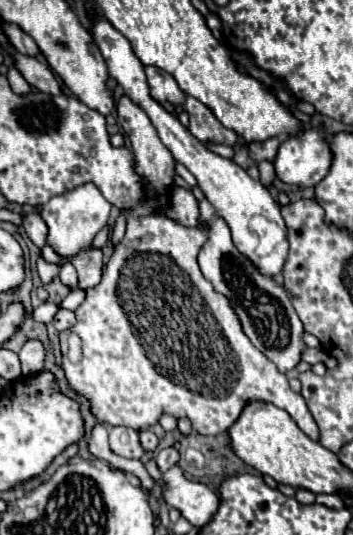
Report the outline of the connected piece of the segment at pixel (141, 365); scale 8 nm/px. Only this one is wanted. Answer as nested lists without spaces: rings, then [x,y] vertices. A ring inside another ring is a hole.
[[[122,95],[122,97],[118,99],[118,103],[116,103],[116,115],[118,115],[118,125],[122,127],[124,135],[126,135],[126,137],[130,139],[130,143],[132,143],[132,153],[134,153],[134,157],[136,157],[136,171],[138,171],[140,177],[144,179],[144,185],[146,185],[146,191],[148,191],[148,201],[144,201],[142,205],[138,205],[138,207],[128,215],[126,235],[124,235],[124,239],[114,247],[114,253],[112,253],[112,257],[110,257],[110,261],[106,263],[106,269],[104,269],[104,273],[102,273],[100,285],[88,289],[88,291],[86,291],[86,301],[76,309],[78,323],[76,323],[72,329],[60,333],[62,367],[64,367],[64,371],[66,371],[66,377],[68,377],[70,385],[72,385],[72,389],[74,389],[76,393],[82,393],[82,395],[90,401],[90,405],[92,405],[92,413],[94,413],[100,421],[104,421],[104,423],[108,423],[108,425],[126,425],[126,427],[132,427],[132,429],[144,429],[144,427],[148,427],[148,425],[158,423],[158,419],[160,419],[162,413],[172,413],[174,417],[188,417],[188,419],[192,421],[192,429],[198,431],[198,433],[202,433],[202,435],[216,435],[216,433],[228,431],[230,425],[234,425],[234,421],[238,421],[242,409],[244,409],[248,403],[266,401],[266,403],[274,403],[276,407],[288,411],[288,415],[296,421],[296,425],[298,425],[310,439],[318,441],[318,437],[320,437],[318,425],[316,425],[312,413],[308,411],[306,401],[302,399],[302,395],[300,395],[300,393],[294,393],[294,391],[290,389],[290,385],[288,385],[288,379],[276,369],[276,365],[274,365],[266,355],[262,355],[258,349],[254,349],[254,345],[250,343],[250,339],[242,333],[240,321],[238,321],[238,317],[234,315],[234,311],[232,311],[228,299],[226,299],[224,295],[216,293],[214,287],[212,287],[212,283],[206,281],[204,275],[200,273],[196,255],[198,255],[200,247],[206,243],[206,233],[200,231],[200,229],[182,227],[182,225],[178,225],[174,219],[166,217],[164,213],[158,213],[160,207],[166,207],[166,205],[168,205],[166,191],[168,191],[168,185],[174,183],[174,179],[172,179],[172,177],[174,177],[174,157],[172,157],[172,153],[162,145],[162,141],[160,141],[160,137],[158,137],[158,133],[156,133],[152,121],[148,119],[146,111],[144,111],[140,105],[136,105],[130,97]],[[132,323],[142,323],[142,341],[140,341],[140,337],[134,333]],[[70,333],[76,333],[76,335],[82,339],[84,357],[82,357],[80,363],[72,363],[72,361],[66,357],[66,353],[68,353],[68,335],[70,335]]]

